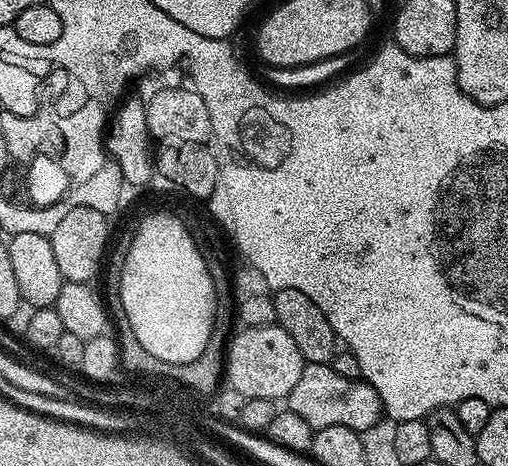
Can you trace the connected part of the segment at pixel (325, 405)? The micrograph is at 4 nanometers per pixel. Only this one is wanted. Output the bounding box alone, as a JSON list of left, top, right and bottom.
[285,364,385,432]

